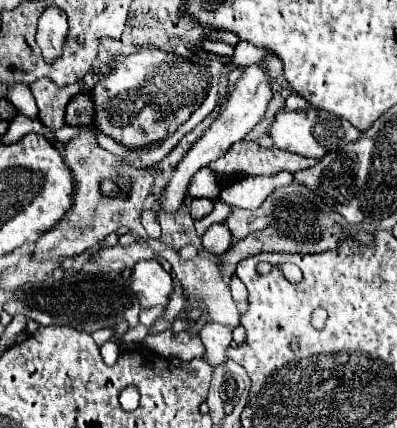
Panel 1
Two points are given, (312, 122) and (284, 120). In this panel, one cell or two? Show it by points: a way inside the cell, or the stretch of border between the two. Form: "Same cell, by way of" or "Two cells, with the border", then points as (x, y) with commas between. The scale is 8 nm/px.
Same cell, by way of (298, 129)

